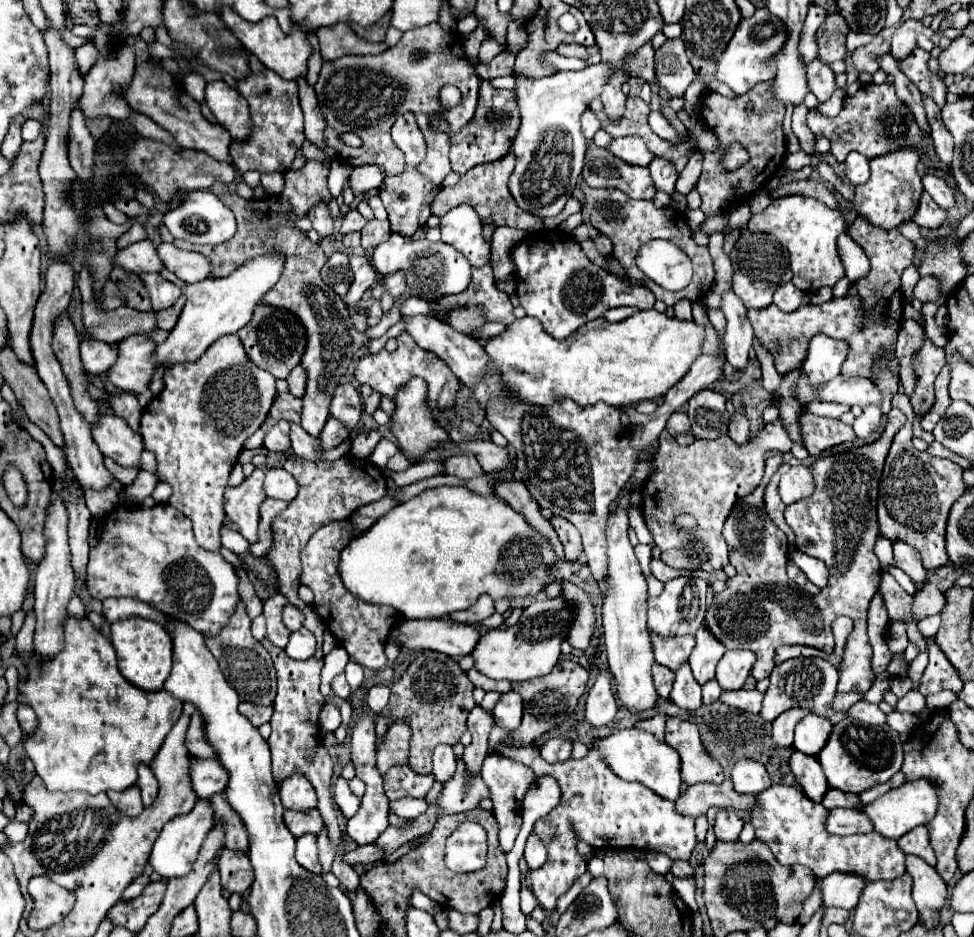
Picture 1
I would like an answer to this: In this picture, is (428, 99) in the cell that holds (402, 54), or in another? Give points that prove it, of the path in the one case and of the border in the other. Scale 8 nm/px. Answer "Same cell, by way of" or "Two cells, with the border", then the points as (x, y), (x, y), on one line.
Same cell, by way of (413, 79)

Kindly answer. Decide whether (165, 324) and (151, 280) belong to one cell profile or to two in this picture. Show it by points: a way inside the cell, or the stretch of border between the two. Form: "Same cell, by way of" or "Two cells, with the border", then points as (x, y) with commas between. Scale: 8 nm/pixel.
Two cells, with the border (155, 313), (159, 312), (160, 310), (167, 310), (168, 308), (170, 308), (170, 306), (173, 306), (182, 294)

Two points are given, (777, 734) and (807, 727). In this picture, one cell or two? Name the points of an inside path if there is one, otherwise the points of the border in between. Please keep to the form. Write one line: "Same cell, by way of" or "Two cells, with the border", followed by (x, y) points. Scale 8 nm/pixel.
Two cells, with the border (793, 745), (795, 727), (798, 725), (798, 722), (802, 720), (802, 718), (805, 718), (808, 714), (811, 714), (812, 712)

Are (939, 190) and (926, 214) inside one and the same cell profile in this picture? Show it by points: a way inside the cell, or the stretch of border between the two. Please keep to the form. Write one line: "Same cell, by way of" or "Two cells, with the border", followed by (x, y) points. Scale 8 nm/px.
Two cells, with the border (923, 191), (930, 194), (932, 200), (940, 208), (947, 211)

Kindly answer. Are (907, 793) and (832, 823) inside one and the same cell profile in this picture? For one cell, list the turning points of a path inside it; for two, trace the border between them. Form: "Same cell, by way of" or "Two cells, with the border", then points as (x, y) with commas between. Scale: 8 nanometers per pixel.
Two cells, with the border (862, 808), (863, 813), (866, 813), (867, 817), (870, 817), (871, 825), (874, 825), (874, 831)

